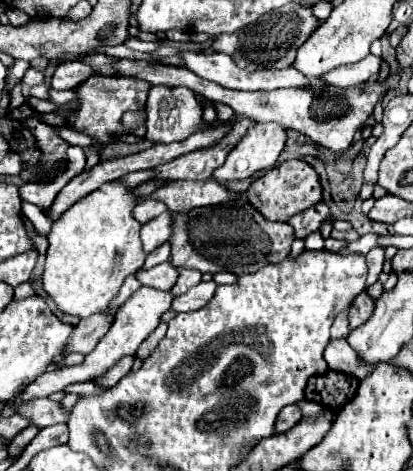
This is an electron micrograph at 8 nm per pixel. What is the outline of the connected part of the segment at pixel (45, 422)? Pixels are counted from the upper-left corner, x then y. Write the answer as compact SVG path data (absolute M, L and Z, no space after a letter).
M47 397L25 403L25 407L17 409L17 413L25 415L25 419L29 419L29 425L35 425L39 429L55 425L55 423L67 423L67 419L69 419L69 411L65 411L59 403L55 403Z

